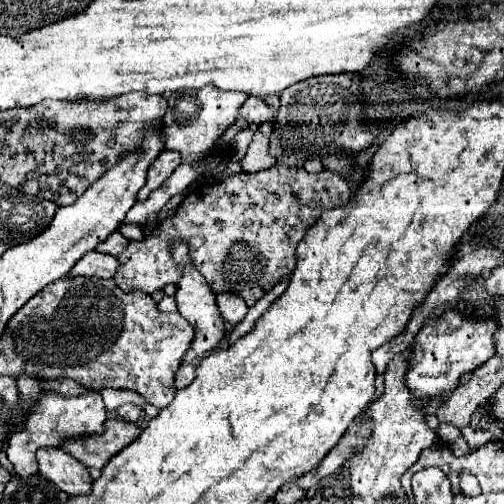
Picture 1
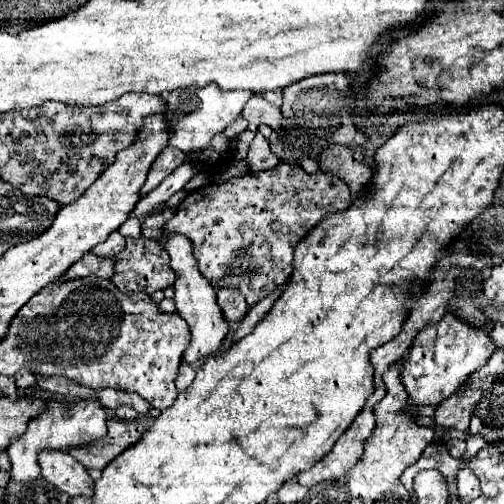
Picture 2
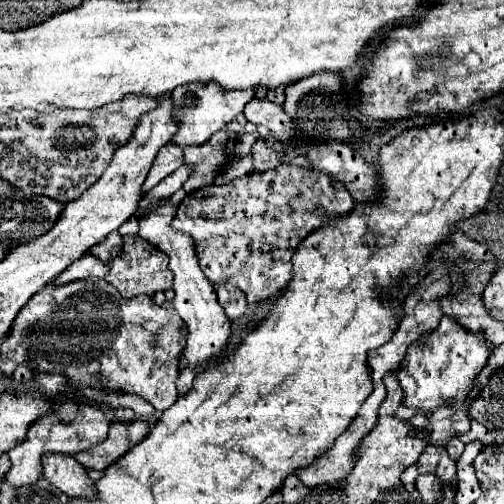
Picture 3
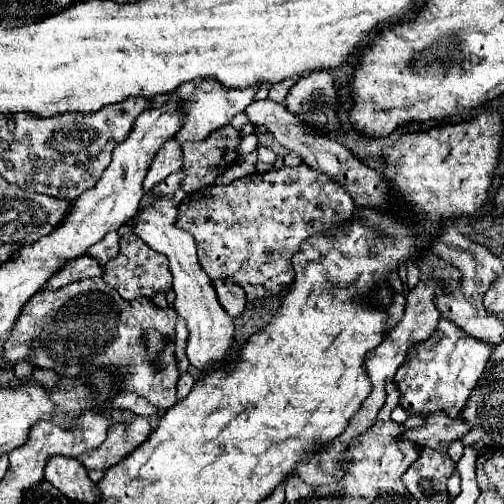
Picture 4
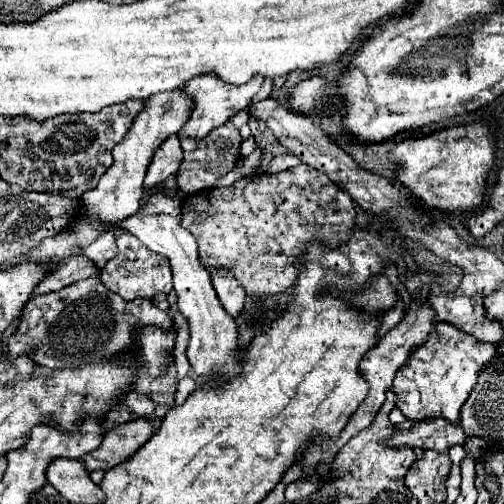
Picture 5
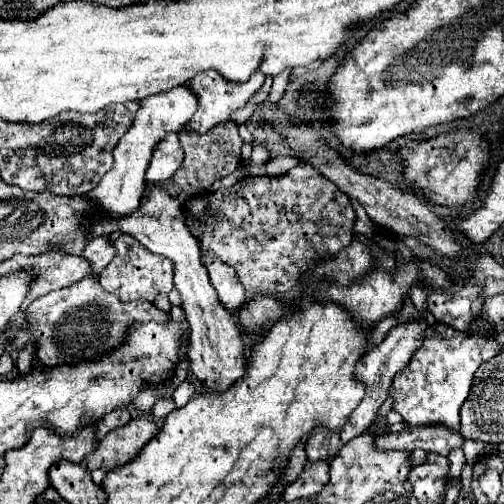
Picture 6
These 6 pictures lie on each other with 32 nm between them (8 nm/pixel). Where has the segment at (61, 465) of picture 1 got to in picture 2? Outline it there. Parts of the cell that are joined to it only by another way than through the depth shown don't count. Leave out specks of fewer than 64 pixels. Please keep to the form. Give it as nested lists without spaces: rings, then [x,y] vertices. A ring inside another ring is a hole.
[[[40,452],[42,476],[68,496],[92,496],[94,480],[68,452]]]

